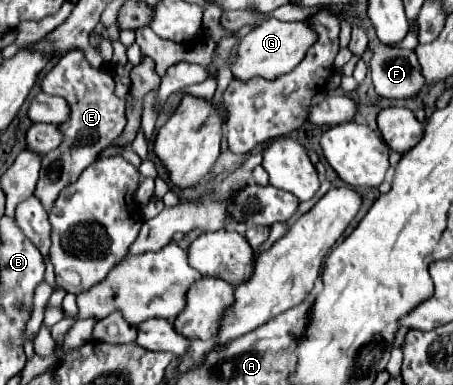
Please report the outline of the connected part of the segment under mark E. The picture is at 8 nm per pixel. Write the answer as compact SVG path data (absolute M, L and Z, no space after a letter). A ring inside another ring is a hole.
M68 51L66 55L62 55L60 61L42 79L40 87L48 95L64 97L70 107L70 119L60 125L60 131L64 133L60 147L42 155L40 181L34 193L42 201L46 211L50 211L58 193L70 183L74 183L78 175L98 159L100 151L114 143L118 135L122 135L126 123L126 105L114 95L114 77L106 69L94 69L86 61L82 51Z

